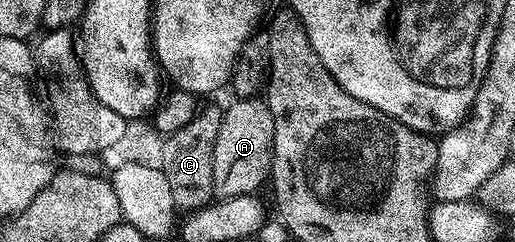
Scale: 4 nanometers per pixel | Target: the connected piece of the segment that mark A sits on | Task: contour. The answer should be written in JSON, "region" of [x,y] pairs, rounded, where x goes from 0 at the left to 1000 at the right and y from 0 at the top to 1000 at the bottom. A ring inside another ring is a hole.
{"region":[[[458,409],[450,417],[450,434],[433,455],[429,525],[421,537],[421,570],[416,579],[414,612],[414,752],[416,752],[416,793],[423,822],[437,818],[458,818],[460,806],[489,802],[501,789],[501,773],[511,756],[517,756],[520,727],[524,723],[526,698],[526,620],[528,620],[528,579],[530,579],[530,479],[522,463],[518,434],[513,417],[501,409]]]}

